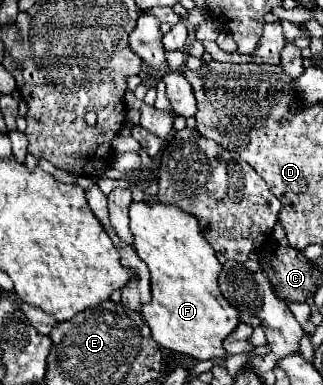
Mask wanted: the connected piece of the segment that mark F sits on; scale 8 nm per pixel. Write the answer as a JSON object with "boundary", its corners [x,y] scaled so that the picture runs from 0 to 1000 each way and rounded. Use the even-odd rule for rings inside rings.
{"boundary":[[[406,527],[399,590],[418,616],[418,647],[467,704],[467,787],[443,792],[437,818],[492,901],[585,922],[610,938],[697,932],[690,886],[740,839],[740,808],[684,766],[672,719],[684,683],[659,642],[622,610],[598,558],[536,532]]]}

